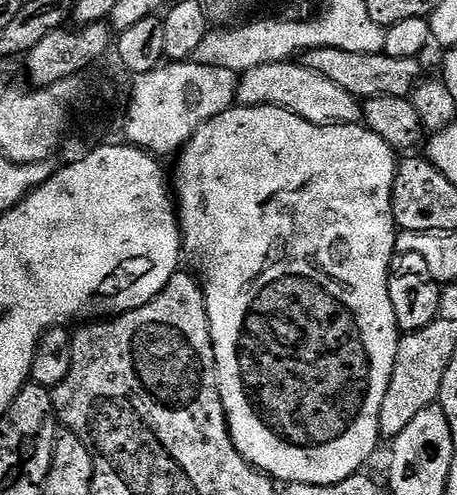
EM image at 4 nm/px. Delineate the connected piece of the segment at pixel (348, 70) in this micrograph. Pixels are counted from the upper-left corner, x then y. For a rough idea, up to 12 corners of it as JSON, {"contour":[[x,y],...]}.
{"contour":[[315,48],[302,63],[361,102],[411,97],[419,59]]}

